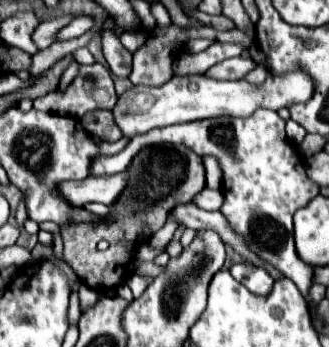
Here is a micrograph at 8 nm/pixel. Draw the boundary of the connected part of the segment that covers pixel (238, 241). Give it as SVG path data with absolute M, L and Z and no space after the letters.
M189 202L185 206L173 208L171 214L179 222L187 224L187 228L193 228L193 230L217 230L217 234L223 238L223 242L229 244L237 254L241 254L247 262L251 262L253 266L265 268L273 280L285 278L281 272L277 272L273 266L269 266L269 262L265 262L263 258L257 258L257 254L253 254L253 250L249 250L245 238L241 238L241 234L235 234L235 230L229 226L229 222L225 222L225 216L221 212L207 212L207 210L197 208L193 202Z

